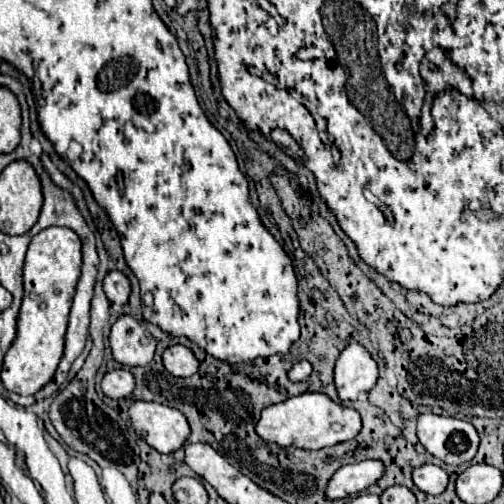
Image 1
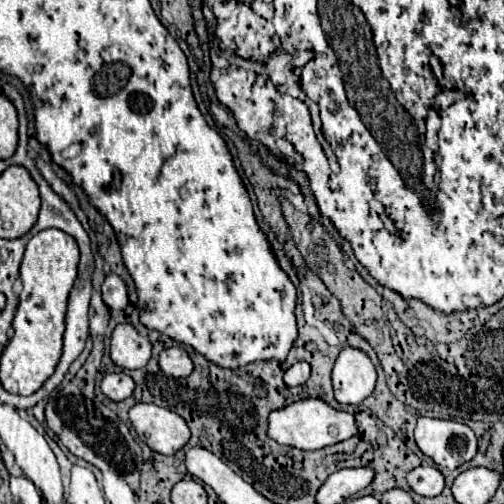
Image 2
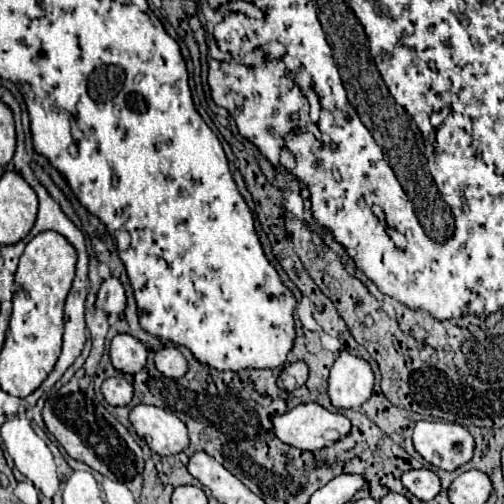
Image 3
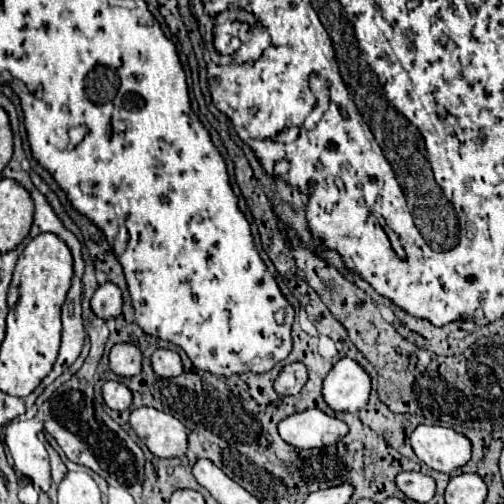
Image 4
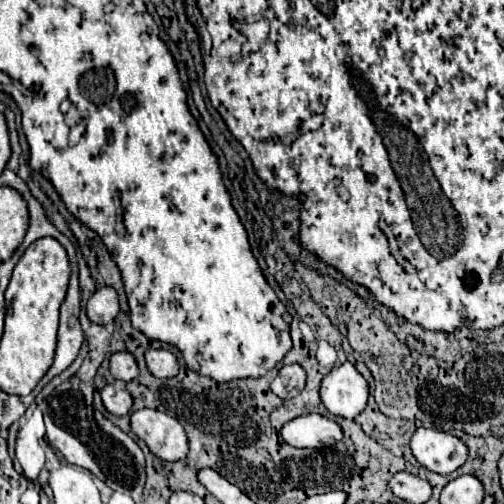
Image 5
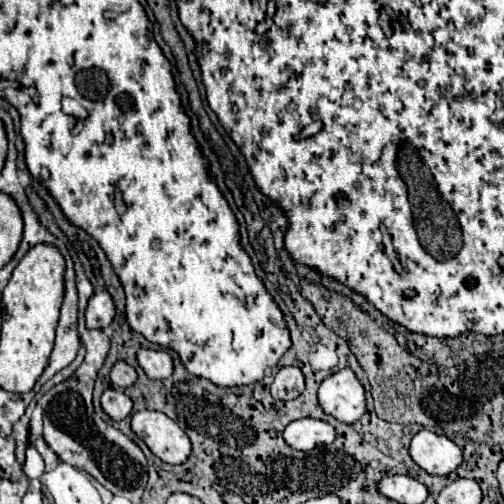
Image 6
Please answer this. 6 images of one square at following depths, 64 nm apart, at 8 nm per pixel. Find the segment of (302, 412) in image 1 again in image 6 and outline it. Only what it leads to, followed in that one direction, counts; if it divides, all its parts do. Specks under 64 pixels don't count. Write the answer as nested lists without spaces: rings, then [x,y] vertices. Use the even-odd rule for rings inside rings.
[[[300,418],[284,428],[284,440],[296,450],[312,450],[322,444],[332,444],[336,428],[324,420]]]

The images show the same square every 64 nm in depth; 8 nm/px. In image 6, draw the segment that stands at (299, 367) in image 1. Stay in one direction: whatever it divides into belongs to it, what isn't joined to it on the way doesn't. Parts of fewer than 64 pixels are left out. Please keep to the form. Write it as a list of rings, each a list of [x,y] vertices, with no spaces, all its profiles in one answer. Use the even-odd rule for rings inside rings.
[[[284,366],[272,382],[272,396],[278,400],[294,400],[304,390],[304,374],[298,366]]]

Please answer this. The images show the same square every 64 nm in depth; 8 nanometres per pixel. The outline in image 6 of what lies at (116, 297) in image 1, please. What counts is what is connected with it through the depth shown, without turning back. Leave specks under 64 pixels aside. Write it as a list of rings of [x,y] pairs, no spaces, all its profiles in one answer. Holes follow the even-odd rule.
[[[102,290],[96,292],[90,300],[88,300],[88,308],[86,308],[86,326],[88,328],[106,328],[116,314],[116,306],[112,296]]]

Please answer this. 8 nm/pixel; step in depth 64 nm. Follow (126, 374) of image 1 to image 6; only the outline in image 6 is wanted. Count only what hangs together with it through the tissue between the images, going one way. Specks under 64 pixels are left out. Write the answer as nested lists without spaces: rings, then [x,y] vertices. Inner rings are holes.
[[[108,388],[102,394],[102,410],[112,420],[124,420],[132,412],[132,400],[122,388]]]

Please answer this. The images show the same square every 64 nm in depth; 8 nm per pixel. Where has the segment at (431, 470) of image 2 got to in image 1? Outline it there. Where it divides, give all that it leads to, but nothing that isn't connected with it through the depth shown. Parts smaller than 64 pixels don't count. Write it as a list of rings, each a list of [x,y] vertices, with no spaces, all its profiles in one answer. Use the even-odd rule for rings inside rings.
[[[424,464],[412,472],[412,480],[422,492],[436,496],[436,494],[444,492],[448,486],[448,472],[440,466]]]

